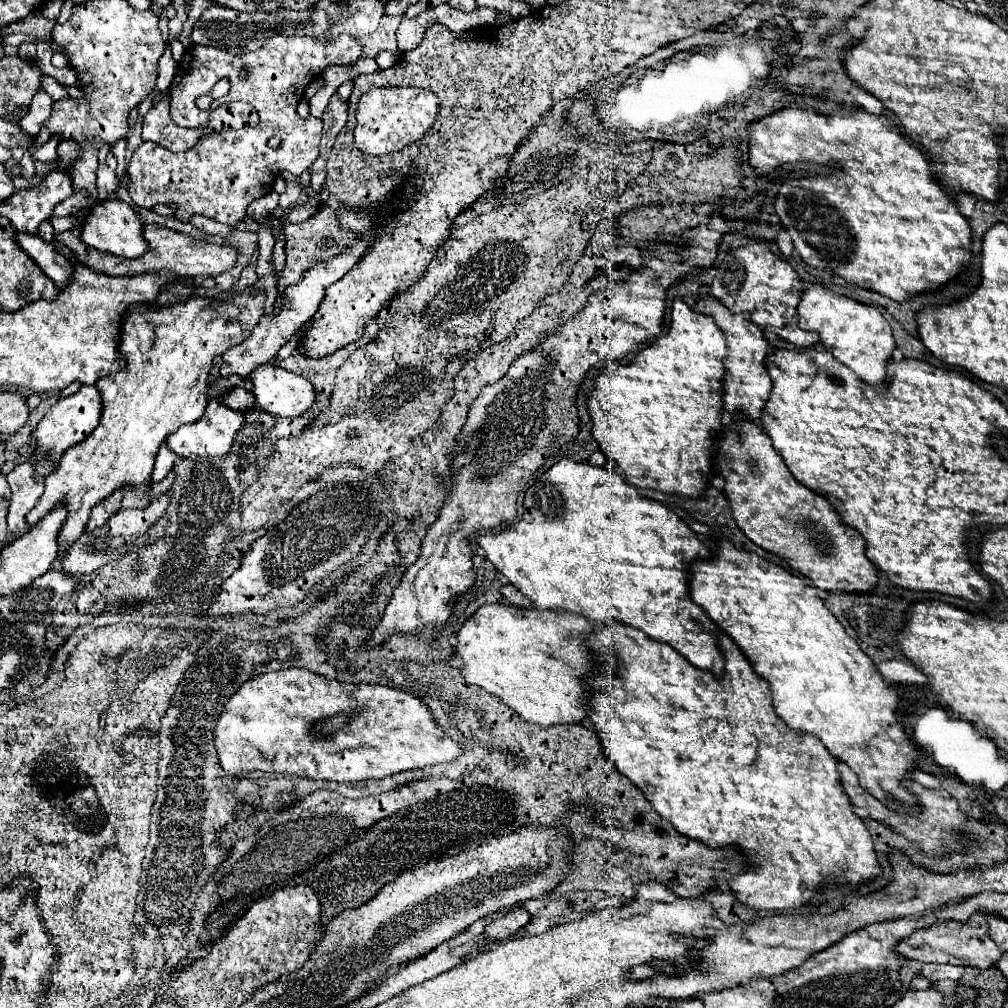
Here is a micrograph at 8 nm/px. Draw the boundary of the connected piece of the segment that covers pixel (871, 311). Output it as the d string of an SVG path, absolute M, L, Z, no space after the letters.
M808 284L798 304L798 326L802 330L818 332L824 348L830 350L836 360L846 364L864 382L884 382L886 362L894 350L894 336L890 324L876 306L840 296L824 284Z

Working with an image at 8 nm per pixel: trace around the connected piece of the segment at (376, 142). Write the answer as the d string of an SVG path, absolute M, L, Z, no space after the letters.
M382 86L372 88L362 94L356 110L356 130L354 130L354 146L366 154L390 154L402 150L414 140L420 140L428 128L434 124L434 116L438 112L438 98L422 88L394 88Z

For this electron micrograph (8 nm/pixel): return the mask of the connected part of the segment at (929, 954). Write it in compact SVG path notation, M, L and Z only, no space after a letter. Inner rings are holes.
M978 912L978 916L972 916L966 924L956 924L954 920L944 920L944 922L932 924L930 928L912 932L906 940L902 940L902 944L898 944L896 952L910 960L972 966L972 968L990 968L1002 956L1002 950L988 936L988 922L986 922L986 914L982 914L982 912Z

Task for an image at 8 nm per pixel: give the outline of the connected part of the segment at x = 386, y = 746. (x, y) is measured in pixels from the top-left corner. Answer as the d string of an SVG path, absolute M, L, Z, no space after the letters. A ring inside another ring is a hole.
M288 668L266 672L248 680L226 704L214 732L214 744L220 756L220 766L230 776L244 776L252 770L296 774L314 780L356 782L384 778L404 770L426 768L438 762L450 762L460 756L460 746L450 740L434 722L430 708L416 696L374 684L342 684L328 680L310 670ZM348 714L346 726L332 734L318 734L316 726L326 718Z

